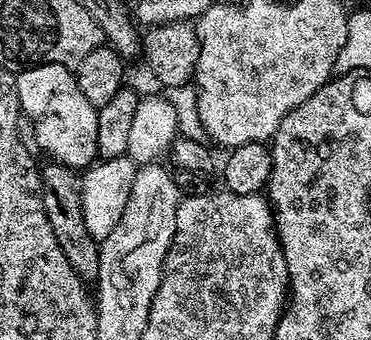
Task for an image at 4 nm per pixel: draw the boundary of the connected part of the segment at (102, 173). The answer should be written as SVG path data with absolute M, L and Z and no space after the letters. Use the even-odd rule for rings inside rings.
M164 95L149 96L138 99L135 110L135 122L131 122L131 142L128 158L101 160L84 169L81 176L81 205L83 206L83 222L87 222L87 230L98 242L105 240L111 230L119 223L123 210L127 210L127 198L130 197L132 183L139 166L160 161L161 155L172 149L177 139L176 112ZM129 159L133 160L129 160Z

